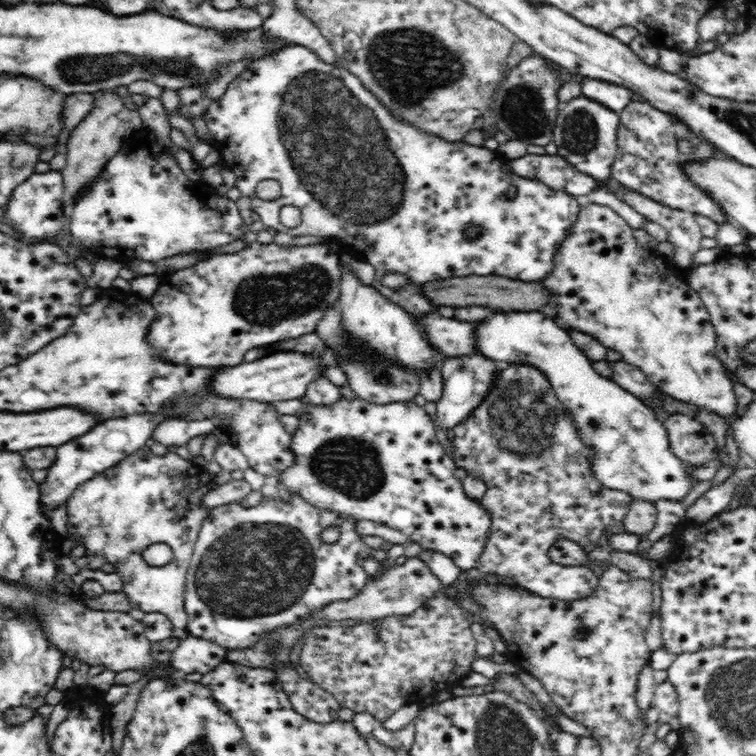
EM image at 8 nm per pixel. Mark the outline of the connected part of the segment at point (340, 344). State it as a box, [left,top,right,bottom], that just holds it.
[314,303,420,405]

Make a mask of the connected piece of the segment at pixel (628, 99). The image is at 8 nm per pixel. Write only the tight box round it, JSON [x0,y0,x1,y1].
[581,76,634,111]

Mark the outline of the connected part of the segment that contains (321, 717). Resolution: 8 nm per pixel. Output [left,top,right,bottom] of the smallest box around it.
[279,669,340,724]

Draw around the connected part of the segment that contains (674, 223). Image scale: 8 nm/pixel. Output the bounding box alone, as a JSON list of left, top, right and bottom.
[618,189,703,271]

